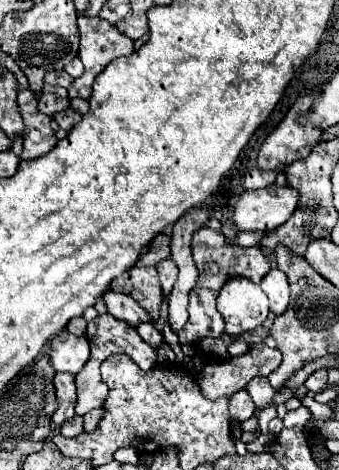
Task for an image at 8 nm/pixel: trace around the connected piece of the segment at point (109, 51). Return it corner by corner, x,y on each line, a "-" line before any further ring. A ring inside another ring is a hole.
78,18
78,30
80,30
80,60
84,62
84,74
76,78
68,88
68,98
90,98
92,84
96,76
116,58
130,56
134,52
134,40
126,38
124,34
118,34
116,26
102,18

